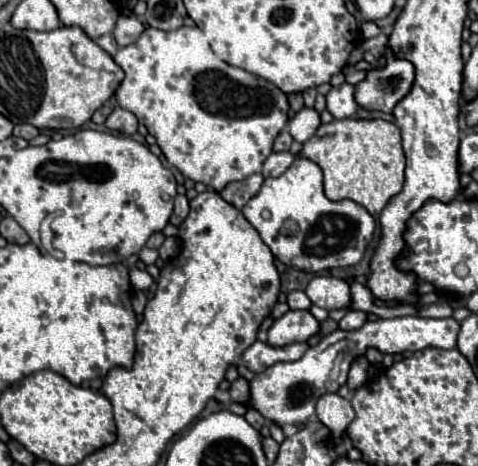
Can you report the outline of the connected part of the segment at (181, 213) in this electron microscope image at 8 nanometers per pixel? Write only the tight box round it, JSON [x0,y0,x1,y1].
[170,195,190,225]

